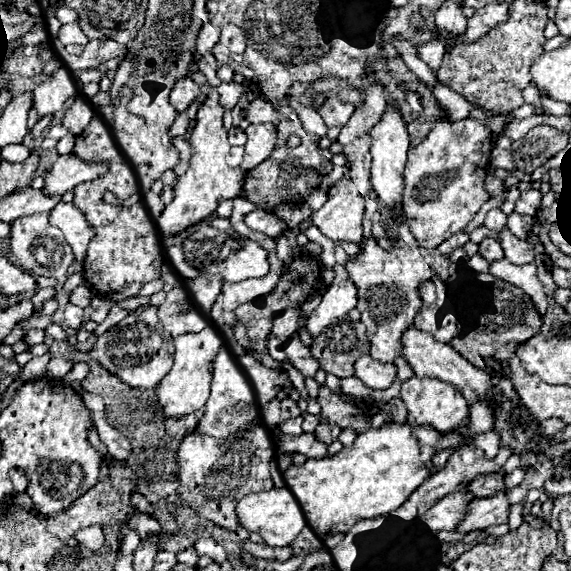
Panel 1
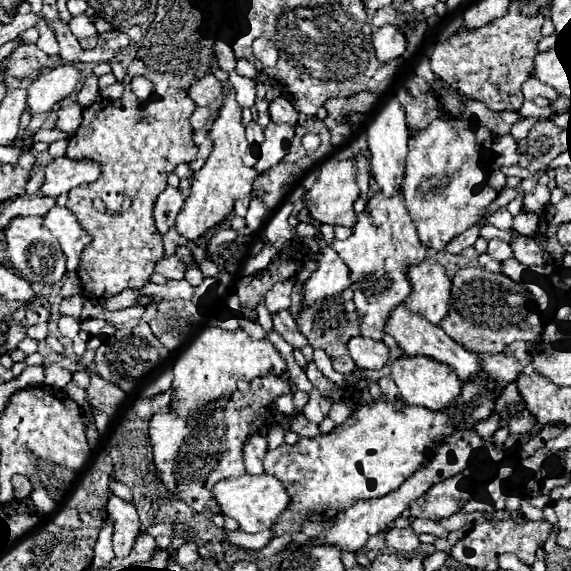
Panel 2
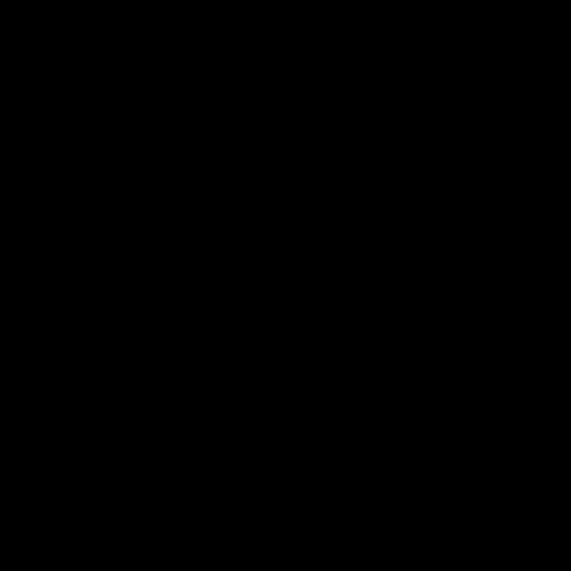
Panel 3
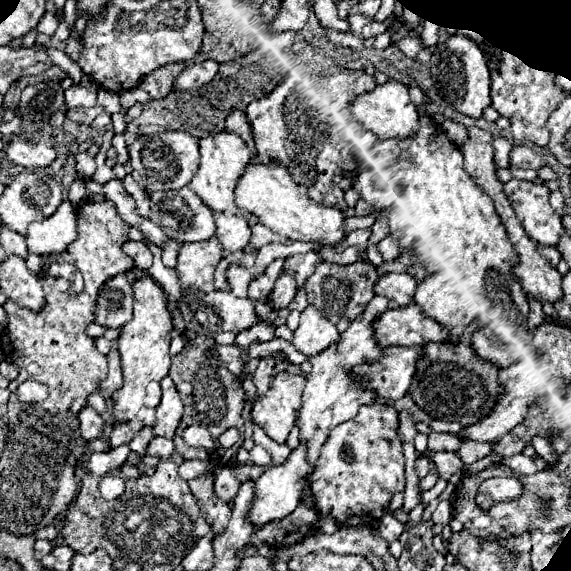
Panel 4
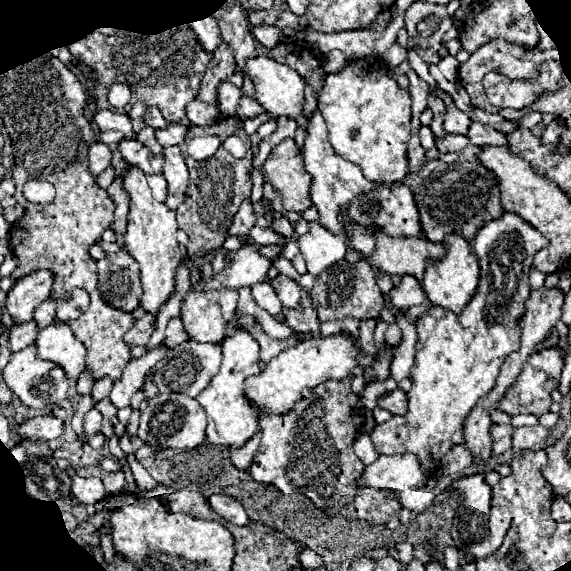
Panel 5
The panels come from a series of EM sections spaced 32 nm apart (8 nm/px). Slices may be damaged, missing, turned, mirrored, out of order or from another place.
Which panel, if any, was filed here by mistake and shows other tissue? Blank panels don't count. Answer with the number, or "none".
none

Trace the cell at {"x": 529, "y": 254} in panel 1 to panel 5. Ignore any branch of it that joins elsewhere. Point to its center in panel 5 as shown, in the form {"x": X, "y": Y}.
{"x": 480, "y": 134}

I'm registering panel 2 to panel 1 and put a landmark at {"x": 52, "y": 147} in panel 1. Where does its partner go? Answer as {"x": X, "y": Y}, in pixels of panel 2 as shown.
{"x": 42, "y": 150}

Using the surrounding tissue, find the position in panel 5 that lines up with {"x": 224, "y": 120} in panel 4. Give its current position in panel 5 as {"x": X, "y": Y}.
{"x": 229, "y": 463}

